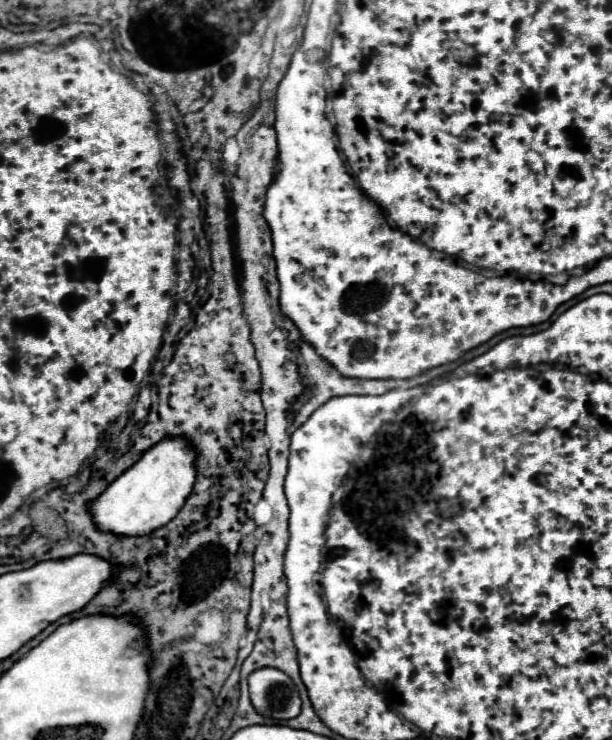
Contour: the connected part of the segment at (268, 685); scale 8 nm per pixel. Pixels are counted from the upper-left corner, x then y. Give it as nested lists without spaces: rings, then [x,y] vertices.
[[[263,667],[249,675],[251,703],[257,713],[283,721],[297,717],[301,711],[301,697],[291,677],[275,667]]]

